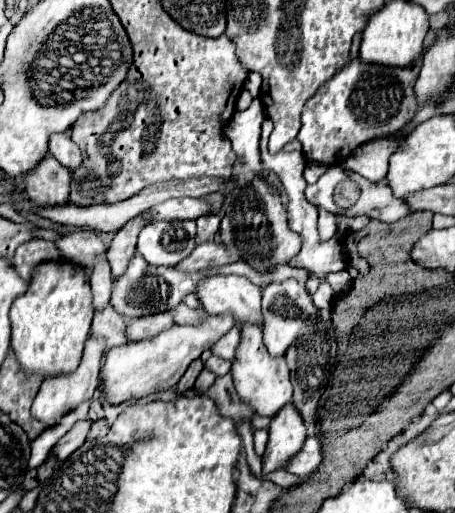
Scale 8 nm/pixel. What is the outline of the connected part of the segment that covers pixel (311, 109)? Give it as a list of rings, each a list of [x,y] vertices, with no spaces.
[[[352,59],[350,65],[326,81],[304,107],[298,141],[302,143],[306,159],[310,163],[336,165],[342,163],[362,143],[400,131],[416,109],[416,97],[412,89],[418,73],[418,63],[408,69],[390,69]]]

